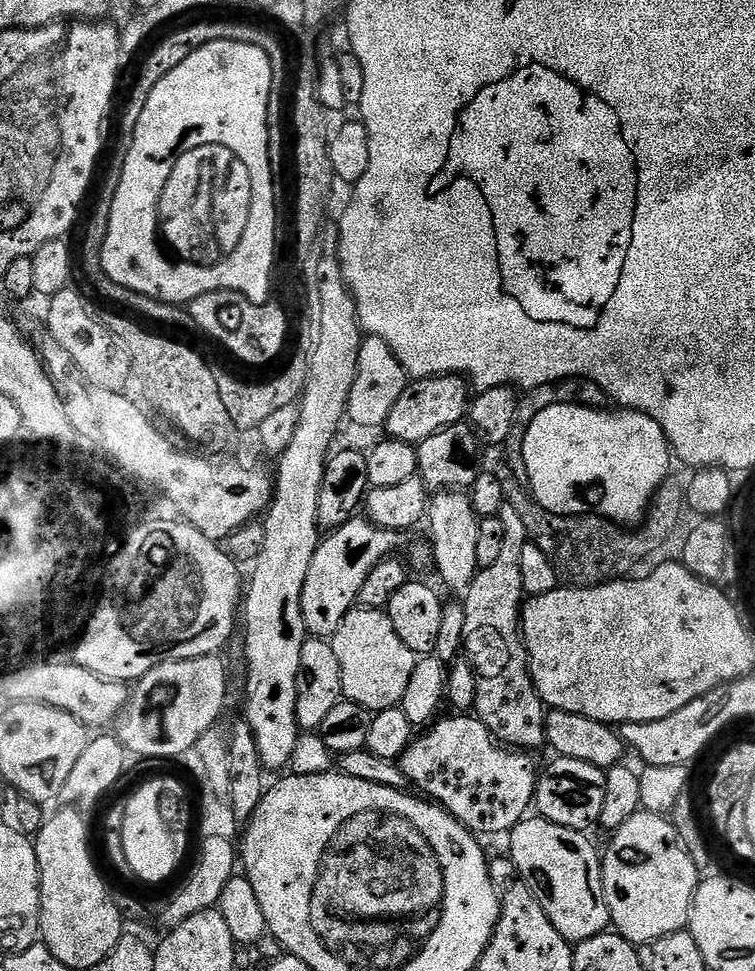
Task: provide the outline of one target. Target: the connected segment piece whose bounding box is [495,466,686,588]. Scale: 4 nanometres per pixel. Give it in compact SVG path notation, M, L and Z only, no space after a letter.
M497 467L495 474L498 482L502 482L507 507L518 510L518 515L522 517L529 541L536 544L546 558L550 558L561 581L568 586L597 588L599 584L610 584L613 580L627 577L638 566L638 562L654 554L654 550L658 550L658 546L662 546L662 542L666 542L666 538L670 538L670 534L674 534L676 527L685 519L686 488L683 483L664 483L656 492L643 523L635 530L625 530L602 516L580 514L573 518L568 514L548 512L532 499L531 491L525 485L516 481L509 468Z

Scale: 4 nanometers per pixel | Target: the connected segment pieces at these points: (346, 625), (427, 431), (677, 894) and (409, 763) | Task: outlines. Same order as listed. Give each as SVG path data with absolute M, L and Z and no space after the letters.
M355 607L342 618L338 630L330 638L334 654L338 654L338 666L342 670L343 699L368 709L375 714L399 705L410 674L414 674L417 655L398 638L394 622L390 622L387 611L378 608Z
M431 376L429 380L412 380L408 388L402 390L402 398L398 398L394 410L390 410L387 435L393 440L418 446L430 438L430 434L438 434L443 428L459 424L467 417L470 403L468 392L469 385L459 376Z
M638 811L634 814L634 818L630 818L630 822L626 822L617 832L611 833L608 849L602 852L602 867L604 869L604 897L608 903L608 909L612 915L611 927L619 932L622 938L626 938L632 944L637 946L641 944L652 944L658 938L662 938L666 934L674 934L675 932L683 932L688 926L688 915L692 913L692 899L696 893L696 888L700 885L701 878L698 870L695 869L694 862L687 849L680 841L680 834L677 825L672 825L668 818L659 816L653 812Z
M452 714L449 720L437 719L427 730L415 737L400 757L398 765L407 783L419 790L429 801L445 808L463 828L477 837L496 836L499 832L511 833L512 829L529 815L536 798L538 767L529 753L511 746L502 746L496 737L486 730L481 720L472 714Z

